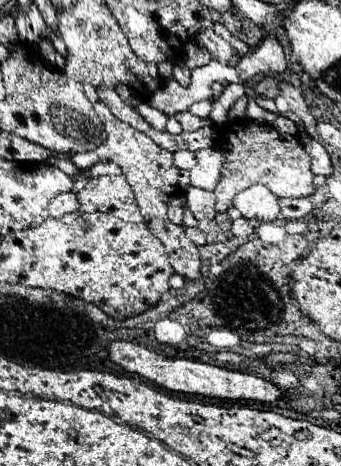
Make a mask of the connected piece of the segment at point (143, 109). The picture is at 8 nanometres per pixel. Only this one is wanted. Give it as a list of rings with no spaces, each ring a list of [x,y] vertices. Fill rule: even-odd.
[[[138,103],[136,107],[134,107],[148,123],[150,123],[150,127],[152,129],[158,129],[158,131],[164,131],[164,127],[166,127],[166,121],[168,121],[168,115],[166,113],[162,113],[162,111],[158,111],[158,109],[154,109],[154,107],[150,107],[148,103]]]

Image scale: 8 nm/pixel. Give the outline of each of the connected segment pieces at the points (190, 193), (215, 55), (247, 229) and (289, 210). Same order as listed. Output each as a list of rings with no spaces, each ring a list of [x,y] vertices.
[[[190,187],[186,191],[186,201],[188,201],[186,207],[192,211],[192,215],[196,219],[214,219],[216,217],[216,211],[214,211],[214,193],[212,191]]]
[[[212,29],[200,31],[198,33],[198,41],[208,49],[212,59],[216,59],[216,61],[220,61],[224,65],[228,65],[230,59],[236,55],[236,49],[228,41],[224,41],[222,37],[218,37]]]
[[[240,217],[240,219],[232,221],[230,231],[232,231],[232,235],[236,235],[236,237],[250,237],[250,235],[254,233],[254,227],[252,227],[252,223],[250,223],[248,219]]]
[[[308,197],[304,199],[280,199],[280,213],[284,219],[302,219],[312,213],[312,203]]]

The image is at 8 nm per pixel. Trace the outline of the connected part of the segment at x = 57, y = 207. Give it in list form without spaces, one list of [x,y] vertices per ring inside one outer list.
[[[72,191],[58,195],[52,203],[50,203],[50,215],[52,217],[62,217],[66,213],[72,213],[78,209],[78,199]]]

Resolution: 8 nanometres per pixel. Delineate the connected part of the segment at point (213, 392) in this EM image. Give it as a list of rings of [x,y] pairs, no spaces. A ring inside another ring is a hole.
[[[112,341],[108,345],[108,353],[110,353],[110,359],[114,363],[118,363],[124,371],[136,373],[136,375],[140,375],[168,391],[176,391],[176,393],[194,393],[194,395],[216,397],[216,399],[248,399],[248,401],[262,401],[262,403],[278,401],[284,395],[284,391],[280,387],[276,387],[274,383],[270,383],[262,377],[222,369],[222,367],[200,363],[200,361],[162,357],[162,355],[146,349],[144,345],[136,345],[136,343],[128,343],[128,341]]]

